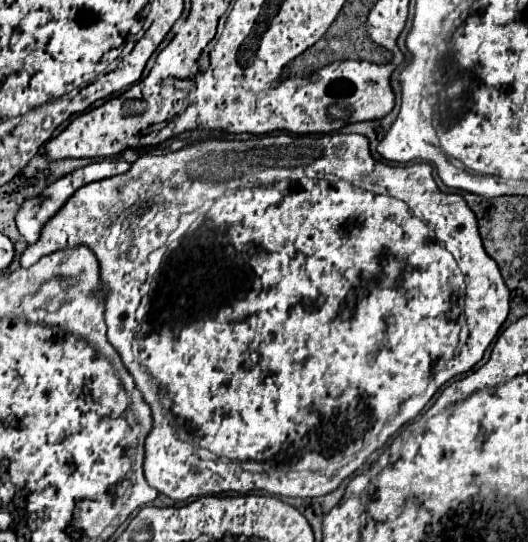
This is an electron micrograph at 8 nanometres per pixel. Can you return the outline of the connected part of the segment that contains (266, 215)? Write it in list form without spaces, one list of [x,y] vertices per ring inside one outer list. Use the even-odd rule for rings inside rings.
[[[288,134],[258,136],[248,140],[246,138],[208,140],[208,142],[196,142],[184,146],[170,154],[144,154],[132,164],[132,168],[126,174],[90,182],[84,188],[76,190],[74,196],[62,206],[62,210],[46,224],[46,230],[42,230],[42,238],[36,244],[28,246],[20,258],[20,264],[28,268],[36,264],[42,256],[74,246],[88,246],[96,254],[100,264],[100,282],[102,286],[106,286],[104,320],[108,328],[106,332],[108,342],[120,354],[124,366],[134,376],[136,388],[142,392],[144,402],[152,410],[152,430],[146,436],[146,444],[144,444],[146,446],[144,476],[152,488],[156,488],[160,494],[166,494],[172,500],[188,500],[192,496],[208,496],[222,492],[246,494],[250,490],[264,490],[274,496],[292,496],[292,498],[316,498],[334,492],[344,478],[348,478],[362,464],[366,464],[372,452],[384,448],[388,440],[392,440],[392,436],[398,434],[398,430],[406,422],[414,420],[420,414],[420,410],[434,396],[430,394],[432,384],[438,390],[436,372],[440,372],[444,366],[450,366],[450,374],[462,374],[482,360],[488,344],[494,340],[494,336],[498,334],[498,330],[502,328],[508,316],[508,288],[500,276],[498,264],[486,254],[482,246],[474,212],[470,210],[462,194],[442,192],[438,188],[430,164],[426,162],[390,164],[386,160],[374,158],[370,152],[370,140],[362,134],[324,134],[324,136],[292,136],[292,138],[286,136]],[[368,266],[380,266],[380,274],[372,278],[368,274]],[[145,295],[146,316],[140,322],[142,332],[134,336],[134,342],[130,345],[130,338],[136,326],[134,312]],[[464,324],[468,324],[470,336],[468,336],[468,344],[464,344],[458,350],[458,354],[462,354],[462,362],[458,362],[458,354],[454,352]]]

